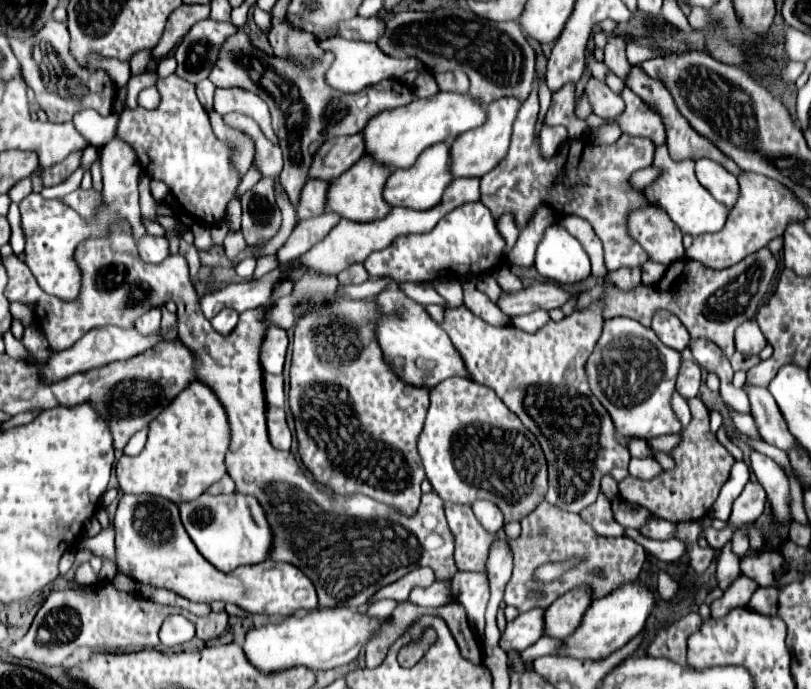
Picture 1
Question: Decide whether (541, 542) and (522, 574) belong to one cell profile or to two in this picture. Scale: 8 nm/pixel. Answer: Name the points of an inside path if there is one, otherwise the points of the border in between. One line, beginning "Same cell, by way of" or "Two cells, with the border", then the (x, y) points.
Same cell, by way of (526, 558)

